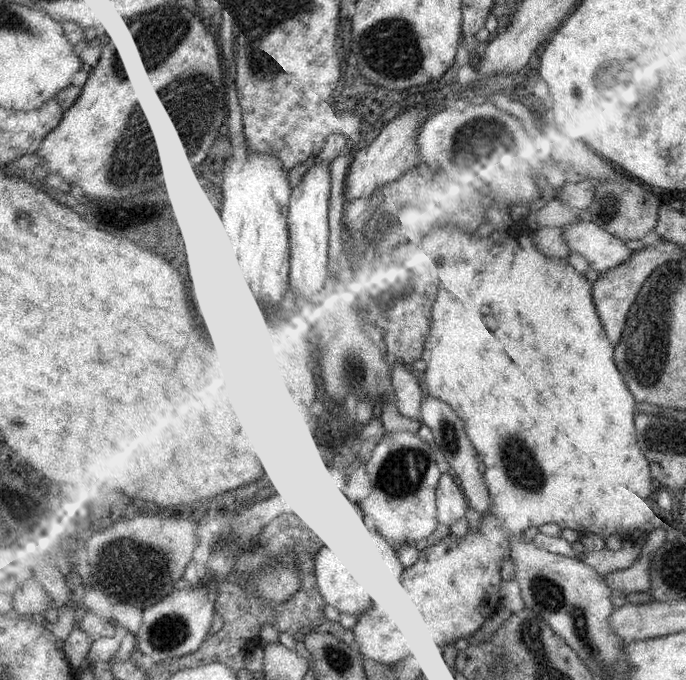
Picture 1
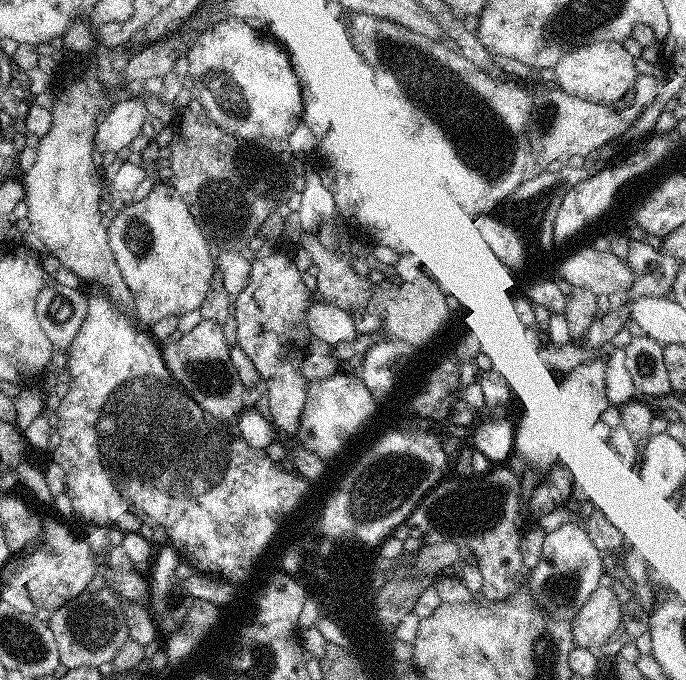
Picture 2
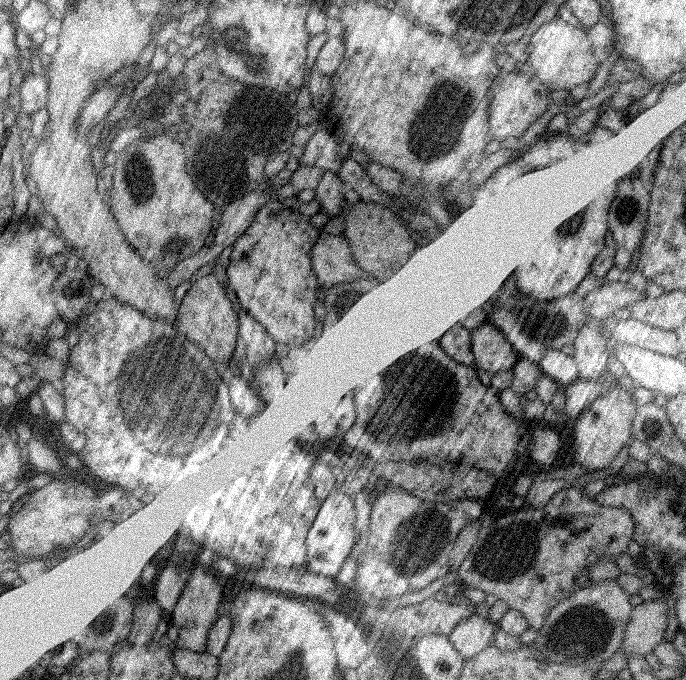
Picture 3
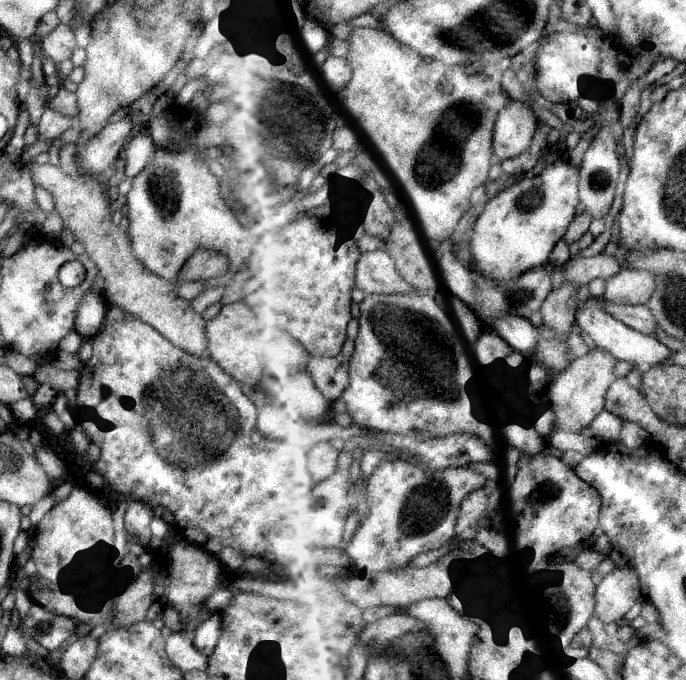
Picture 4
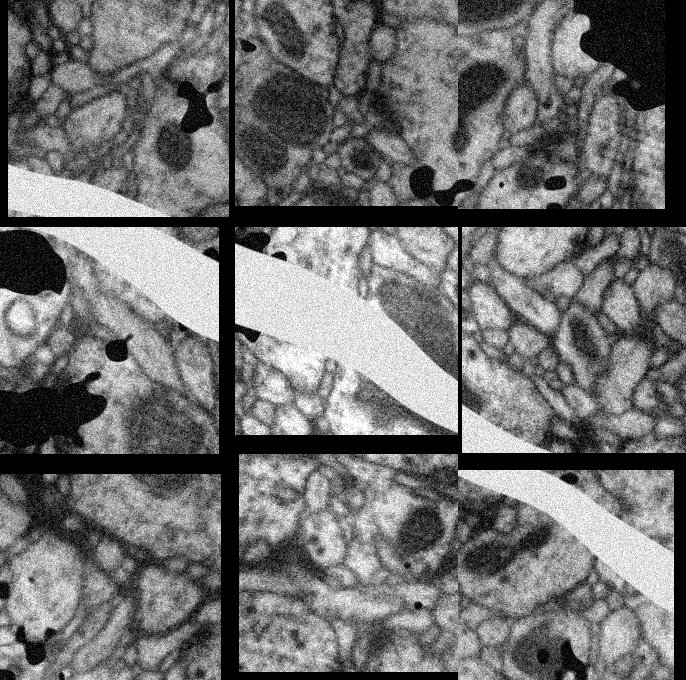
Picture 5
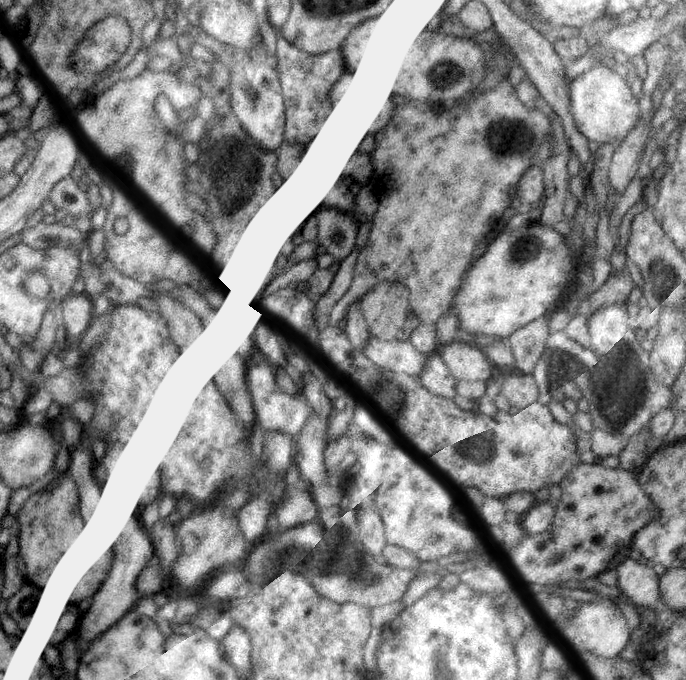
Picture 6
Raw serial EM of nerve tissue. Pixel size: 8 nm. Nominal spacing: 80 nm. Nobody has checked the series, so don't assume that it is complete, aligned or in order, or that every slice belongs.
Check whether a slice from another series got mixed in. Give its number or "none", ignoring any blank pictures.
1

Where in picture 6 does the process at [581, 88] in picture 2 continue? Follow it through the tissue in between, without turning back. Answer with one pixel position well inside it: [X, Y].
[605, 109]

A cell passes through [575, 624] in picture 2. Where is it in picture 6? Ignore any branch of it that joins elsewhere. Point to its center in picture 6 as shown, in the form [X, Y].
[681, 589]

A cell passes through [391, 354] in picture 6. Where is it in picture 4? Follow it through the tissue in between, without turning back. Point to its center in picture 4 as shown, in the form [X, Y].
[377, 273]

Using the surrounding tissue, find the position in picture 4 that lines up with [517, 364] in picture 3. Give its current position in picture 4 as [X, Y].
[481, 336]

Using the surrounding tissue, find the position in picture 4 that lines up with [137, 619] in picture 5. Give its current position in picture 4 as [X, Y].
[167, 580]

